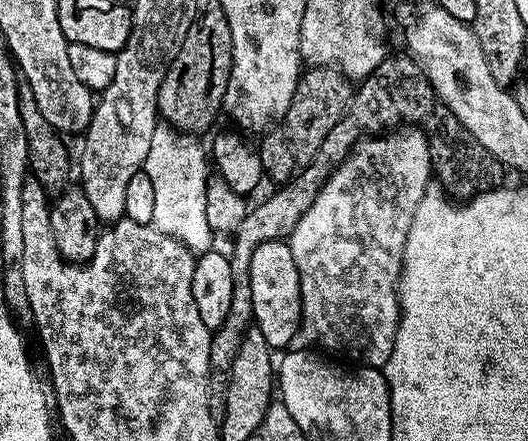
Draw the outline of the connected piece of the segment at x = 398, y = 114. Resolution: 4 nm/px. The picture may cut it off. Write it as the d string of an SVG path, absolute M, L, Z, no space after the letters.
M408 54L402 56L385 55L384 60L363 80L352 93L348 110L330 134L322 138L318 154L309 164L303 165L291 180L284 181L278 190L272 190L265 200L253 203L248 213L234 233L236 241L232 244L230 259L234 274L234 299L230 302L230 314L226 322L212 332L210 342L210 372L208 374L208 405L210 414L216 421L224 418L226 410L226 390L228 389L228 371L234 366L238 346L248 328L253 327L252 303L250 302L250 256L262 242L287 240L298 218L310 210L314 198L330 178L330 174L345 160L357 143L369 136L378 136L401 126L419 126L428 139L428 149L432 155L432 171L439 187L449 197L464 202L477 194L492 194L505 183L506 167L489 150L486 150L467 132L462 122L436 96L430 82L424 77L423 70Z

